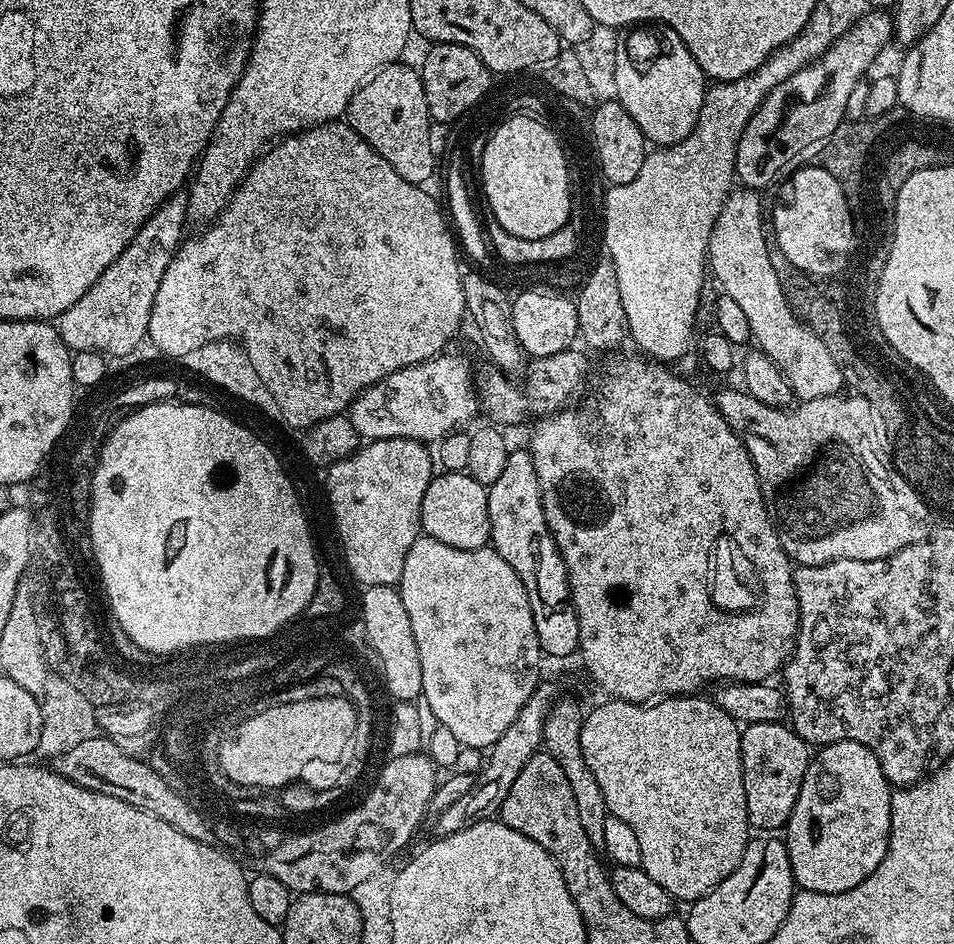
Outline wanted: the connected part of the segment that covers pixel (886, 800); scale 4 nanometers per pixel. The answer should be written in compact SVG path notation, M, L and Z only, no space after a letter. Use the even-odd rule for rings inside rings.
M836 740L823 745L811 757L794 810L786 825L788 857L792 879L806 892L845 892L858 886L884 861L888 852L888 834L892 830L893 785L884 777L880 760L867 744Z

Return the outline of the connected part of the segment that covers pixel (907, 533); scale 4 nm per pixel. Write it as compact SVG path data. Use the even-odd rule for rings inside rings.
M739 387L736 388L724 388L720 393L715 393L714 403L716 409L722 414L722 418L726 418L728 425L736 431L736 435L748 448L748 453L760 479L760 489L764 491L764 502L768 505L769 513L776 525L776 533L780 536L784 553L787 554L789 560L805 568L829 564L835 560L877 560L892 556L911 544L917 544L919 540L925 539L929 535L929 505L924 497L908 483L907 477L900 473L892 463L887 432L880 420L880 415L873 410L870 402L866 402L858 395L837 394L813 400L800 400L795 406L777 406L758 402L758 398L754 398Z

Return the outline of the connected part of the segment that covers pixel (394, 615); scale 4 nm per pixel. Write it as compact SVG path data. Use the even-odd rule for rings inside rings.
M391 584L367 586L363 592L358 613L364 622L368 644L379 660L382 681L393 701L415 701L421 695L422 668L418 662L418 648L414 646L414 632L410 630L410 618L406 615L406 606L402 606L400 593Z

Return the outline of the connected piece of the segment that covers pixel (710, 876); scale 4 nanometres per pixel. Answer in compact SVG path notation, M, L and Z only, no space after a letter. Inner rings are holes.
M696 694L665 696L659 702L643 704L608 698L585 715L581 728L582 754L601 788L607 811L622 818L638 837L639 867L671 897L685 902L700 899L724 881L738 866L750 839L740 761L741 729L715 699L700 698Z

